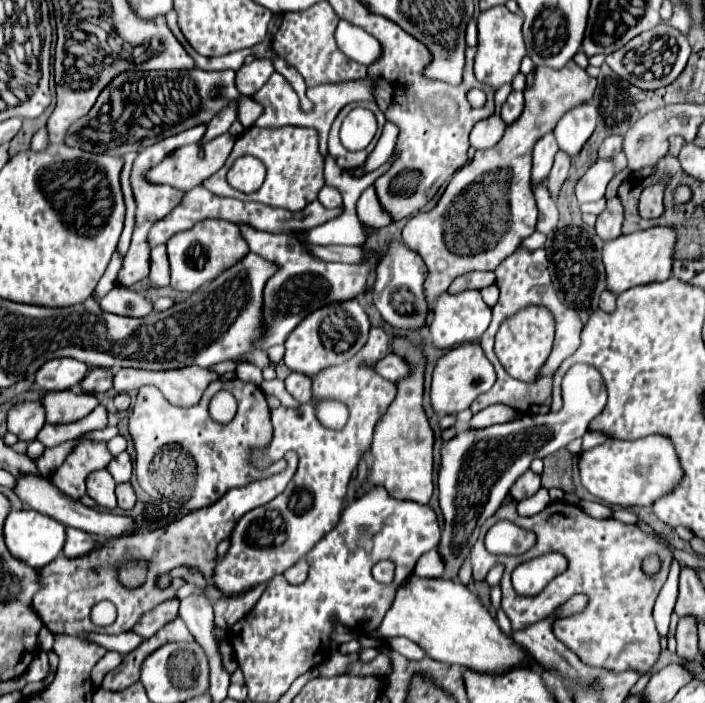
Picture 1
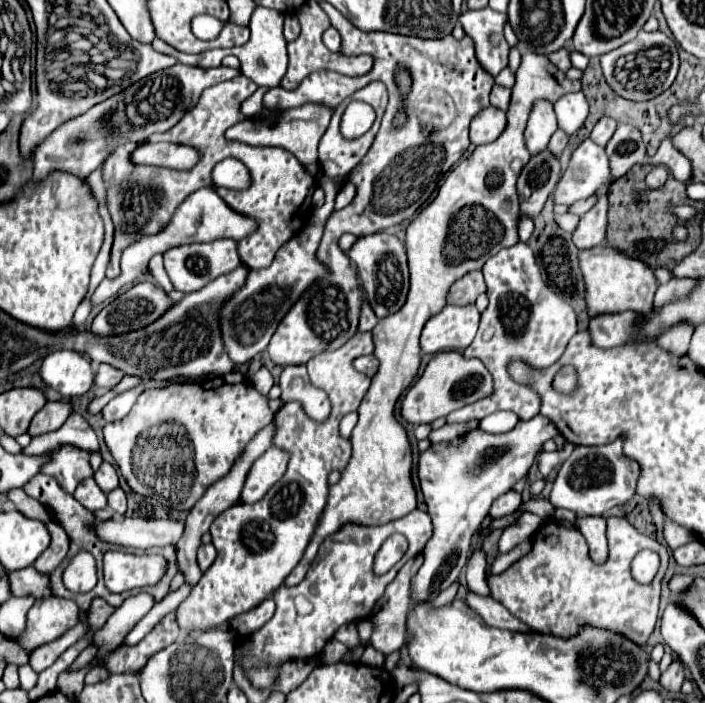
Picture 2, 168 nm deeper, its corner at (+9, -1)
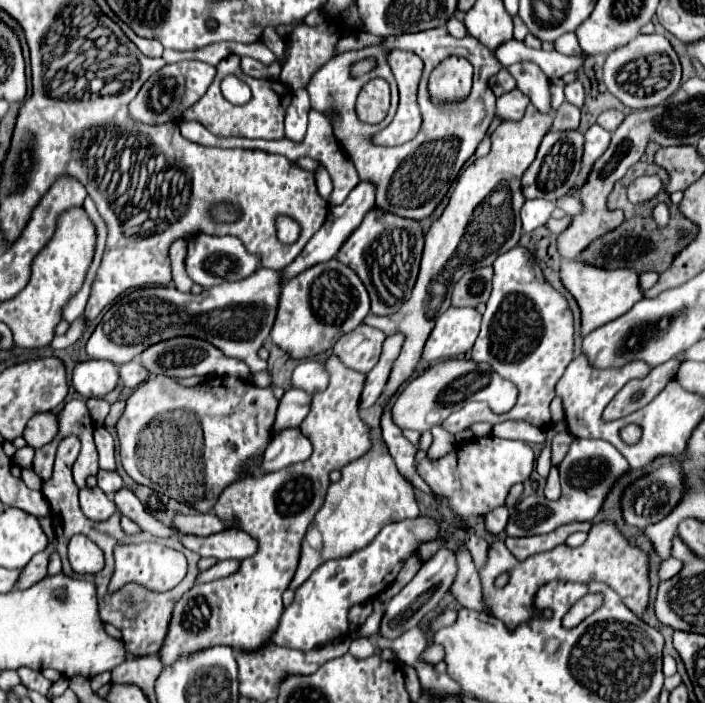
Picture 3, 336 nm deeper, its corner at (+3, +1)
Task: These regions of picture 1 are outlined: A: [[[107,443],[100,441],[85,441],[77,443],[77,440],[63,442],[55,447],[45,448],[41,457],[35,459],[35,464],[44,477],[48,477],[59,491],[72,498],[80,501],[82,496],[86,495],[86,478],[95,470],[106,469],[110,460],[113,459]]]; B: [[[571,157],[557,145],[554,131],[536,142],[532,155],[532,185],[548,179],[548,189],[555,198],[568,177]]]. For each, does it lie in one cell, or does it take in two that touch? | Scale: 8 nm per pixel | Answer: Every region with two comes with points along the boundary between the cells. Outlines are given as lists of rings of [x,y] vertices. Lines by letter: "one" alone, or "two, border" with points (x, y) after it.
A: two, border (77, 443), (63, 460), (49, 477)
B: two, border (560, 149), (553, 156), (553, 162), (547, 177)

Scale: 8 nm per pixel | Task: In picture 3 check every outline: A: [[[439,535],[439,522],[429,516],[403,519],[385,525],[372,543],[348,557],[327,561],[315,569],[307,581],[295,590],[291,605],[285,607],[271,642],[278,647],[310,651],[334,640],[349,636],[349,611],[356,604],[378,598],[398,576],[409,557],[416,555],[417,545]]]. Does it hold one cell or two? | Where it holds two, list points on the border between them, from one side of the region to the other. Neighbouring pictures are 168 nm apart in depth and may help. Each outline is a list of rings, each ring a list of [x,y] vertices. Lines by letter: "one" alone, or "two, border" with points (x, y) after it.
A: one

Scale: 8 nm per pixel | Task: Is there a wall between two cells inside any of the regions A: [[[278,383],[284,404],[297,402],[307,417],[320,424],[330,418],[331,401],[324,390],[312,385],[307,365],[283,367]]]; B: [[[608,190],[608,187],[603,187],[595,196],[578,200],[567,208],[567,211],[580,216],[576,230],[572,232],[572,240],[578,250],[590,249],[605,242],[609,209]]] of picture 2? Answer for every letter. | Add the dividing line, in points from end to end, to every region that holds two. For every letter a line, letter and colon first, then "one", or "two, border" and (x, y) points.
A: one
B: two, border (596, 194), (598, 198), (595, 203), (580, 216)

